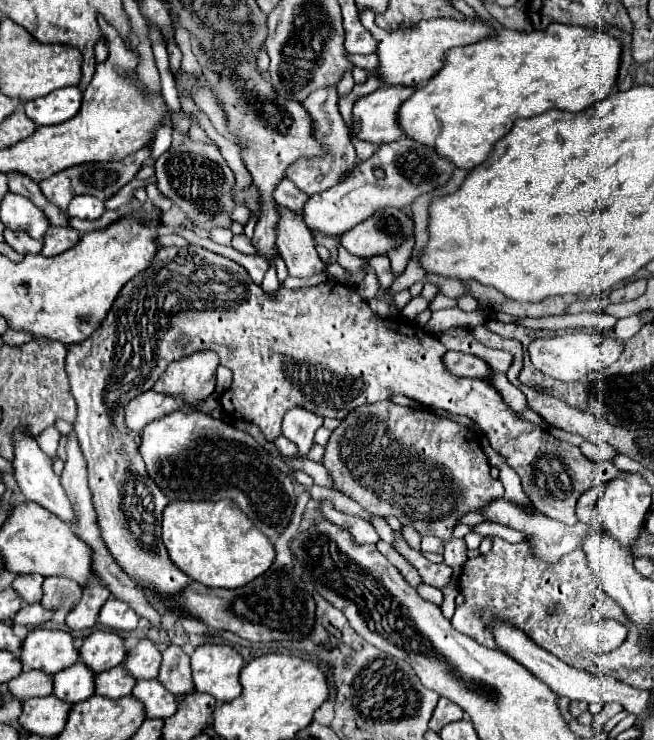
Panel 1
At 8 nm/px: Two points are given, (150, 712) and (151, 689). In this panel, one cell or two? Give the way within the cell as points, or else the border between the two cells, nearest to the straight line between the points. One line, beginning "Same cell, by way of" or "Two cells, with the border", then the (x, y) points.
Same cell, by way of (157, 694)

